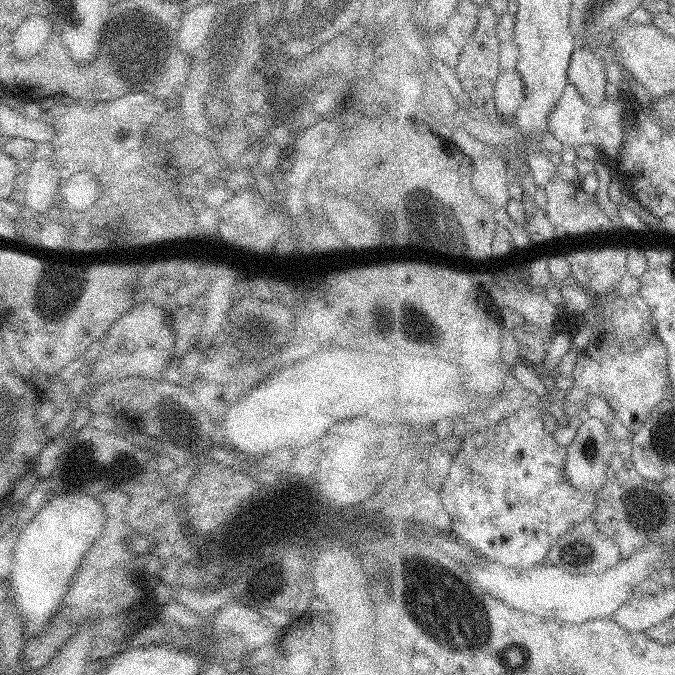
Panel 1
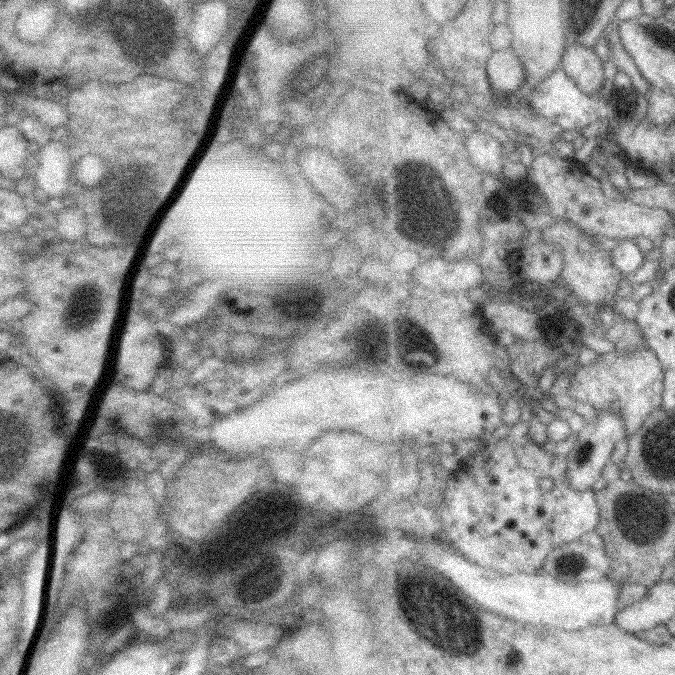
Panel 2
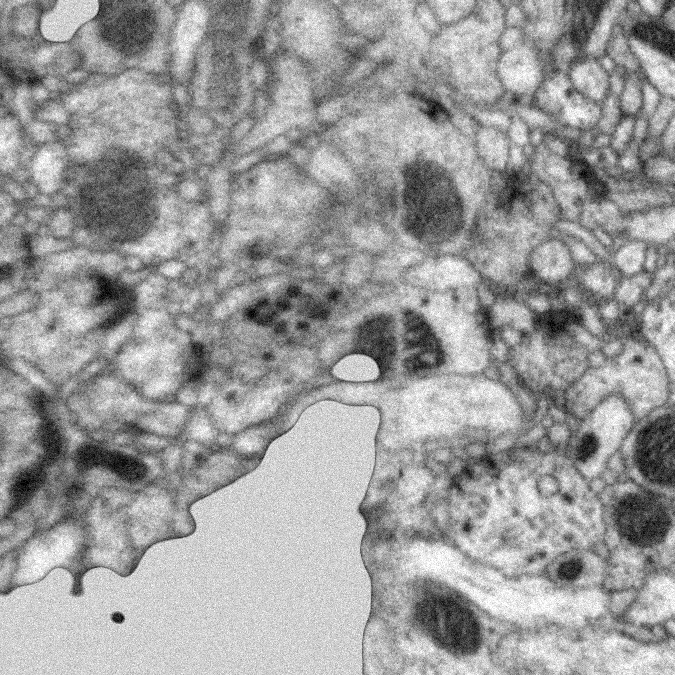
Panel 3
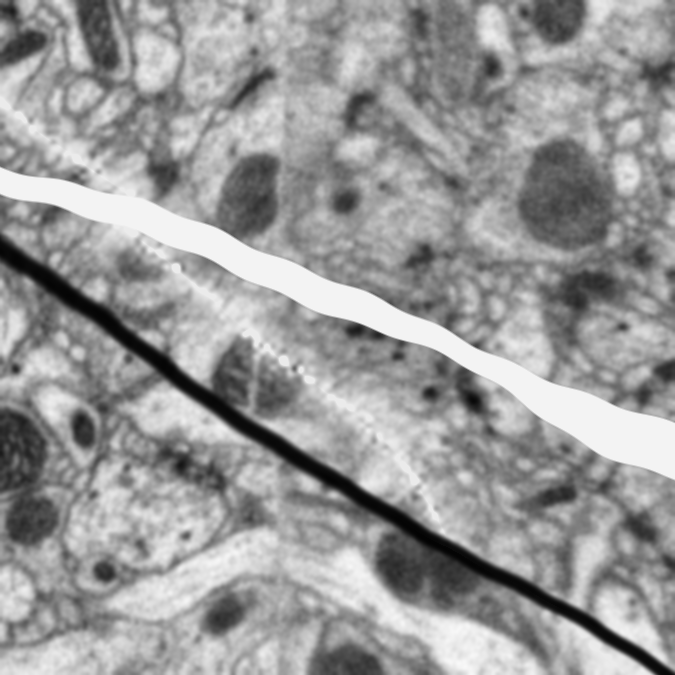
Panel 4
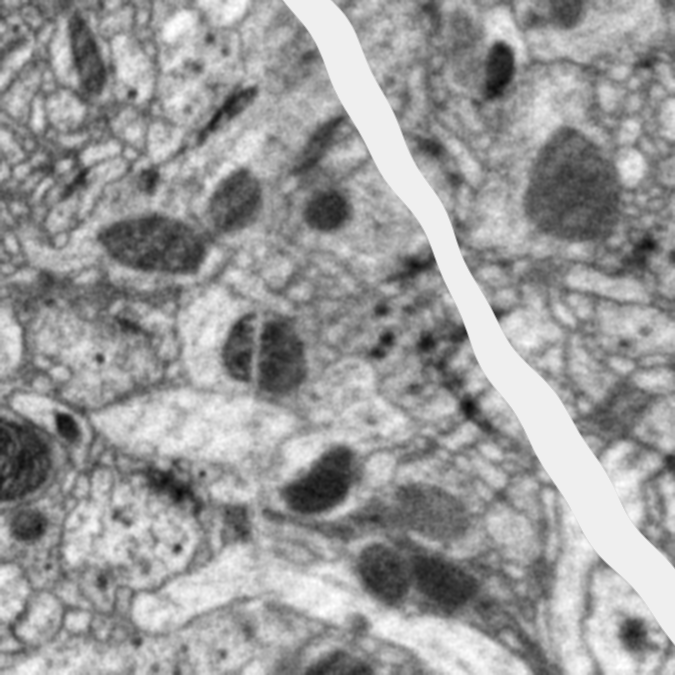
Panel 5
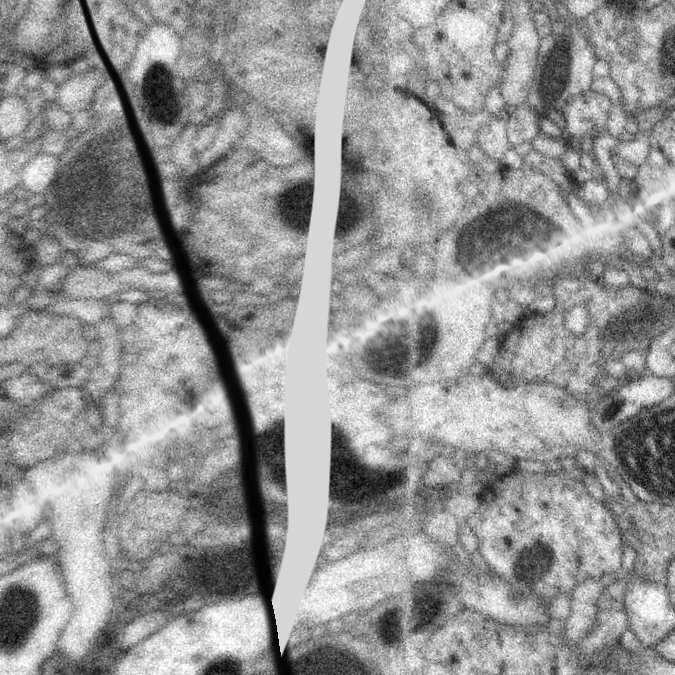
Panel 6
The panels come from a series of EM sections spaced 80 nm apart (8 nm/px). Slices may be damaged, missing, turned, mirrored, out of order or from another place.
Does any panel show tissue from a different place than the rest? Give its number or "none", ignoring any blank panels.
none

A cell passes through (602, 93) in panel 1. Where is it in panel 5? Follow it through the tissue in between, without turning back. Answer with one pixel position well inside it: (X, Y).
(65, 111)

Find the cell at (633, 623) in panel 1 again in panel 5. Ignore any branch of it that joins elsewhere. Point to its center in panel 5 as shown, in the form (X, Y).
(0, 596)

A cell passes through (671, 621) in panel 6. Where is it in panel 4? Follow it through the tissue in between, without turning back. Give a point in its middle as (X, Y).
(44, 622)

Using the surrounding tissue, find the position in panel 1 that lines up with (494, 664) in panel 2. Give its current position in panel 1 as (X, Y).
(498, 659)

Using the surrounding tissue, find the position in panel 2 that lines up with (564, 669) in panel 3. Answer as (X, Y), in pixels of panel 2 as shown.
(561, 668)

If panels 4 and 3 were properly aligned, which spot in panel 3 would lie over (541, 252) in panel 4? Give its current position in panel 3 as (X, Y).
(137, 251)

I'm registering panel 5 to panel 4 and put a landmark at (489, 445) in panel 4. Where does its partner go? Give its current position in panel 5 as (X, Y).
(478, 430)

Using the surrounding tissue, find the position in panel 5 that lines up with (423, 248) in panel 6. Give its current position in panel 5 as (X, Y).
(239, 246)

